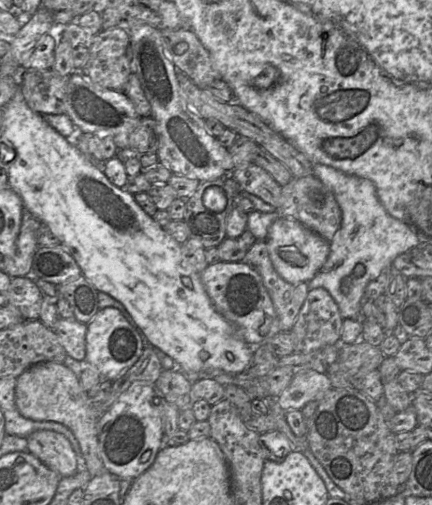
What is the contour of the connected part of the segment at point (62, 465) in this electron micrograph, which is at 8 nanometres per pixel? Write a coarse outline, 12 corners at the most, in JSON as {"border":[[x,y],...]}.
{"border":[[36,430],[28,452],[60,477],[77,472],[63,434]]}

